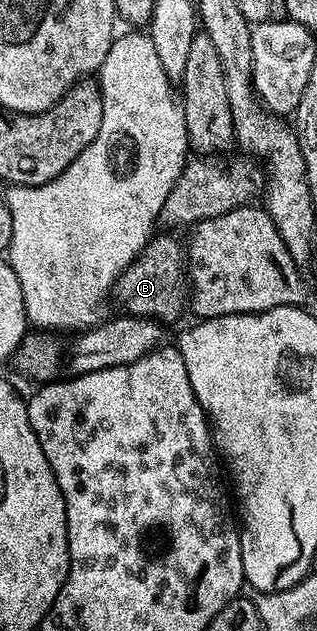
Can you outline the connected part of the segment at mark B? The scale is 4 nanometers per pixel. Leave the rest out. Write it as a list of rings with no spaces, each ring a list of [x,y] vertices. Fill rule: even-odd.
[[[153,235],[141,255],[136,257],[119,276],[114,285],[114,300],[121,304],[129,316],[144,316],[148,320],[176,320],[190,304],[190,288],[186,283],[186,248],[175,240],[175,235]]]

